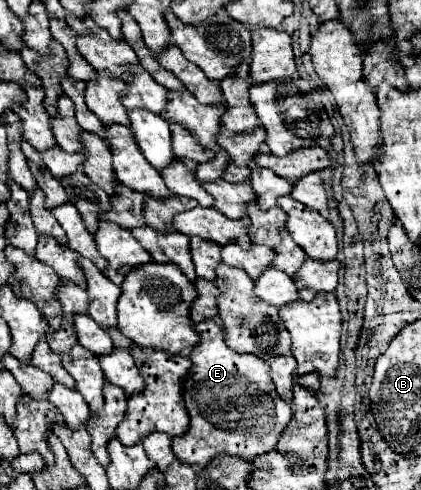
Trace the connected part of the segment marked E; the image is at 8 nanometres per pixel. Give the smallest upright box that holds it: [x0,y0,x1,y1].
[172,321,292,469]

